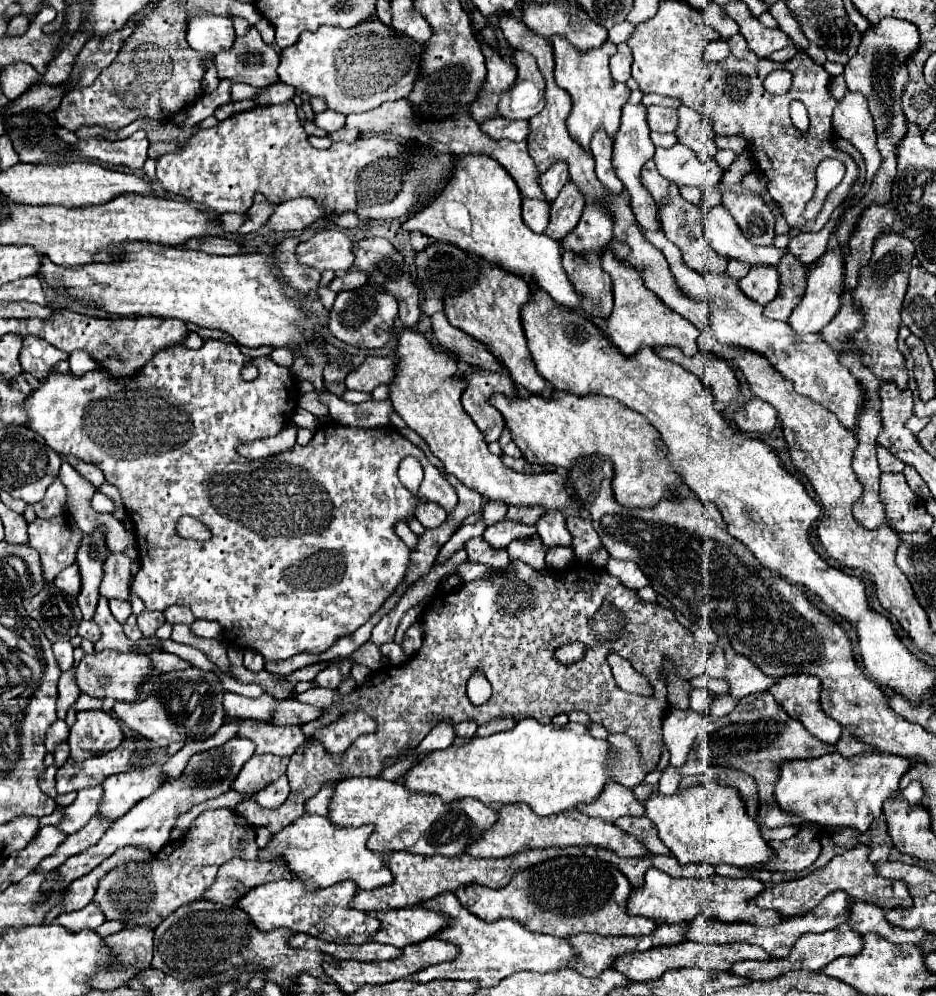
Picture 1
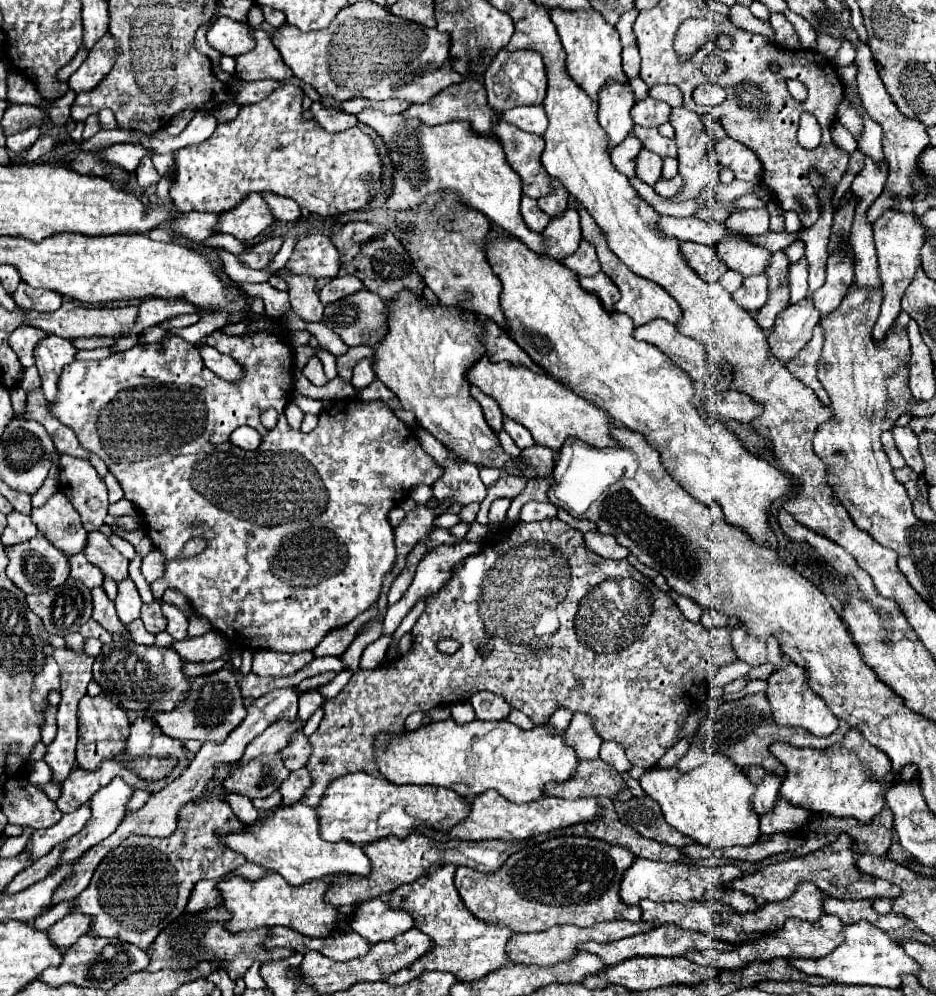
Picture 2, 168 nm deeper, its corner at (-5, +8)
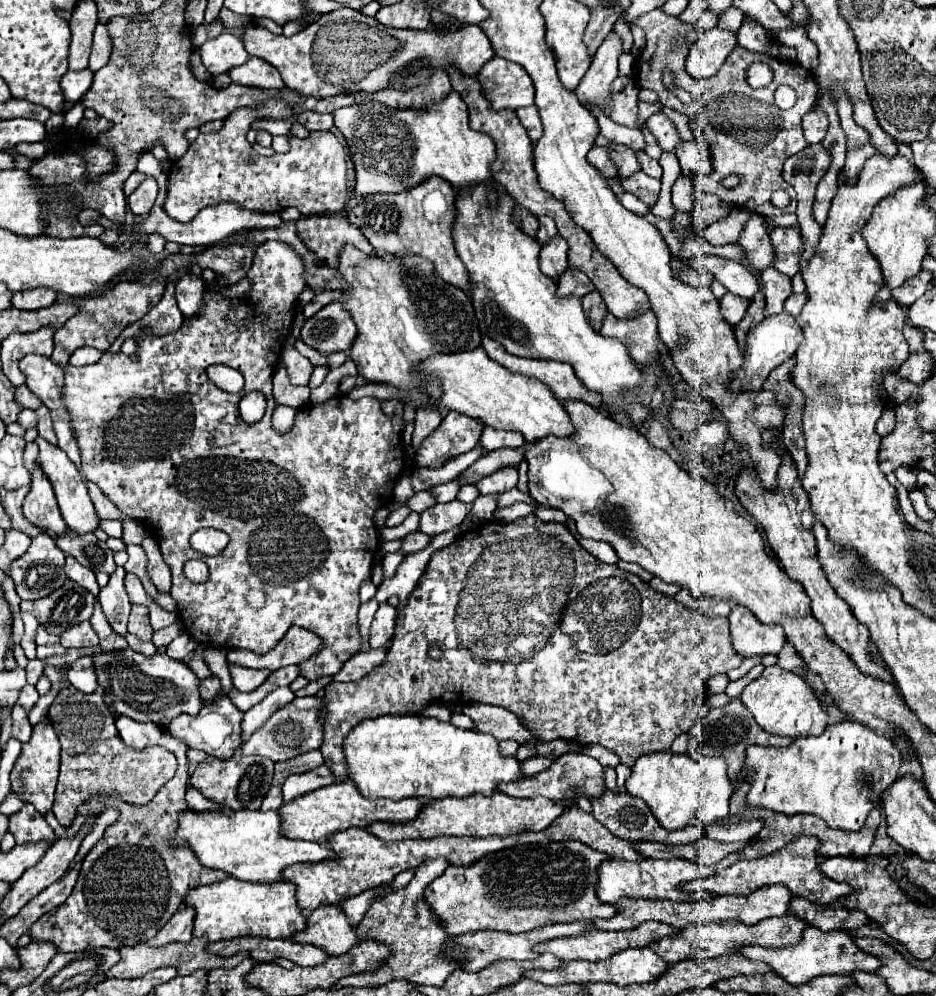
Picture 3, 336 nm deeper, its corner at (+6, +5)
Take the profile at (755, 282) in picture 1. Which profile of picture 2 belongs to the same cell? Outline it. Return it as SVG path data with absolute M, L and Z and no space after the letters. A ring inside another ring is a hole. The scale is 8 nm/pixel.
M766 273L744 277L744 283L740 285L740 289L732 293L732 299L750 313L756 313L766 303L766 297L768 297L768 275Z

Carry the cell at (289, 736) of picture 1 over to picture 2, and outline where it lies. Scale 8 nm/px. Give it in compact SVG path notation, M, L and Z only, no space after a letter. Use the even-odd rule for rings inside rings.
M296 731L290 743L280 751L282 761L290 771L304 767L304 763L308 761L308 755L310 755L310 743L302 731Z

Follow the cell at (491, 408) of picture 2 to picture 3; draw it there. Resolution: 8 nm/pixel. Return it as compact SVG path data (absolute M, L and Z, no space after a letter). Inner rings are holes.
M447 412L437 430L419 446L415 464L421 468L441 468L451 458L473 450L481 438L481 422L459 412Z

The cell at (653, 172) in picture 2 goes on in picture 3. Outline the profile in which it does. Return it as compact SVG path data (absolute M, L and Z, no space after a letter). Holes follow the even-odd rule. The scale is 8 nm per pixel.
M601 134L597 136L595 146L605 146L605 148L609 150L609 158L611 158L611 160L613 160L613 164L617 166L617 170L619 170L619 176L621 176L621 178L627 178L629 174L633 174L633 172L639 172L639 170L641 170L641 166L639 166L639 162L637 162L637 158L635 158L635 152L633 152L633 150L629 150L627 146L611 144L611 142L609 142L609 140L605 140Z

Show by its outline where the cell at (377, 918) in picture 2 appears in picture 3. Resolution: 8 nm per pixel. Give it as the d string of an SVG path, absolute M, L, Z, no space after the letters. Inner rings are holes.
M321 906L307 916L307 928L293 934L289 940L297 944L313 944L329 956L345 954L345 950L359 944L357 930L349 926L347 916L339 906Z

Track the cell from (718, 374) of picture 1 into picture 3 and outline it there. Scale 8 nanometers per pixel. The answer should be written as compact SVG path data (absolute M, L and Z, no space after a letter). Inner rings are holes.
M607 312L601 334L621 340L633 360L643 366L659 364L661 356L667 352L659 342L657 318L653 316L653 312L641 312L627 320L619 320Z

